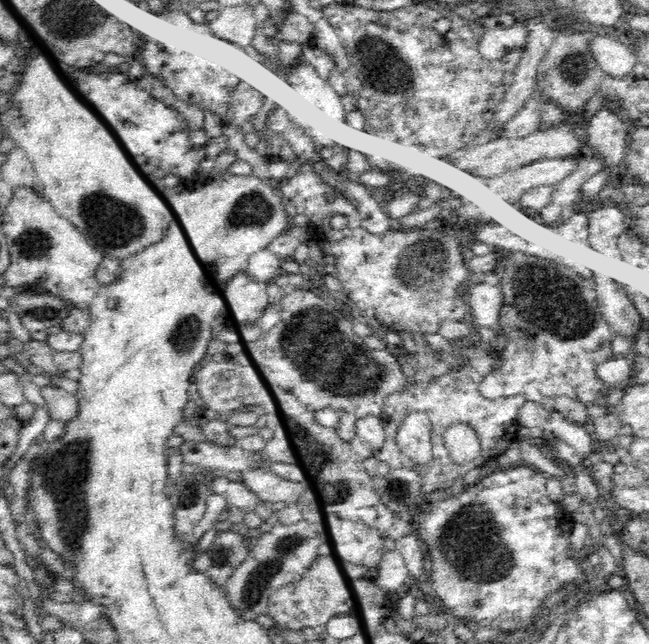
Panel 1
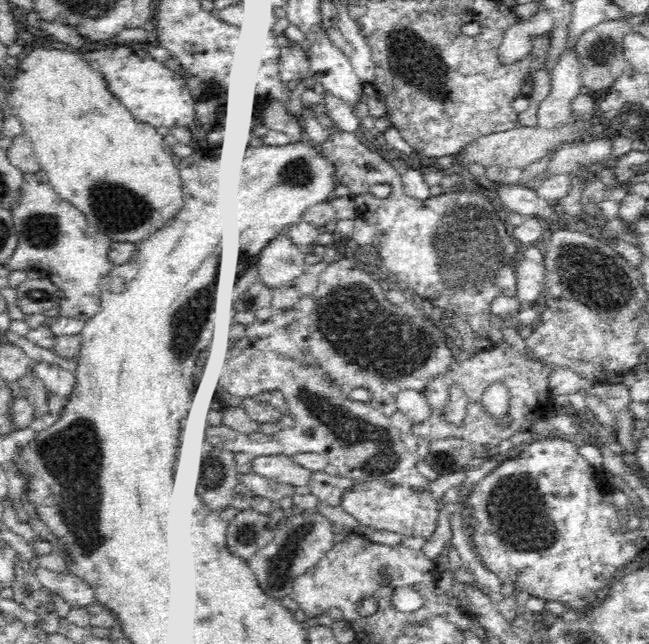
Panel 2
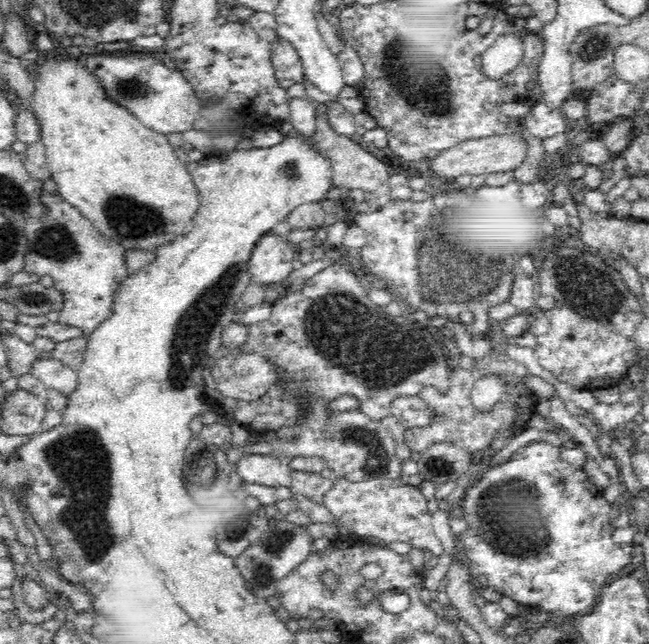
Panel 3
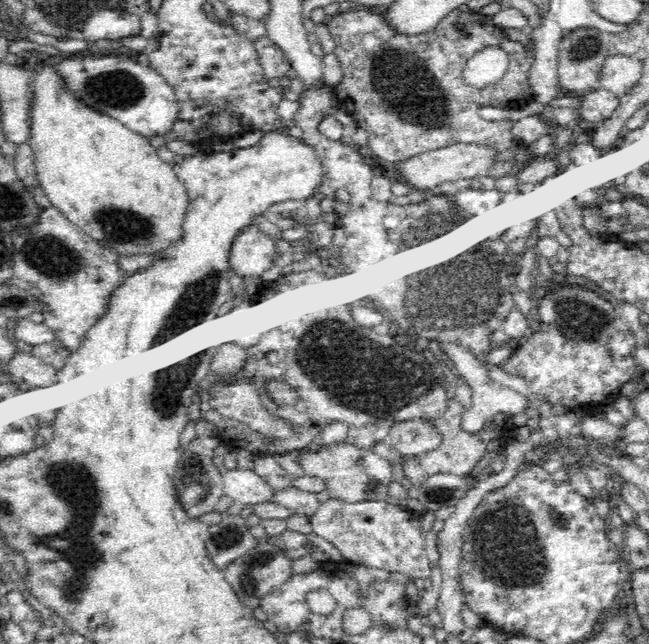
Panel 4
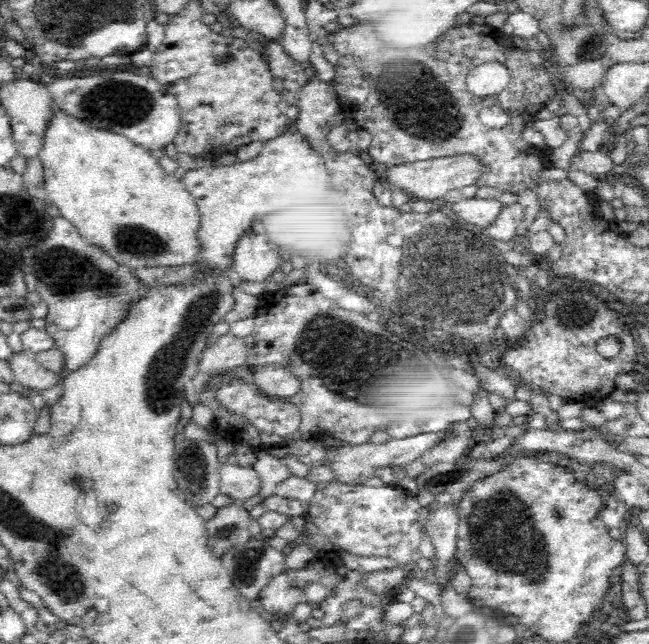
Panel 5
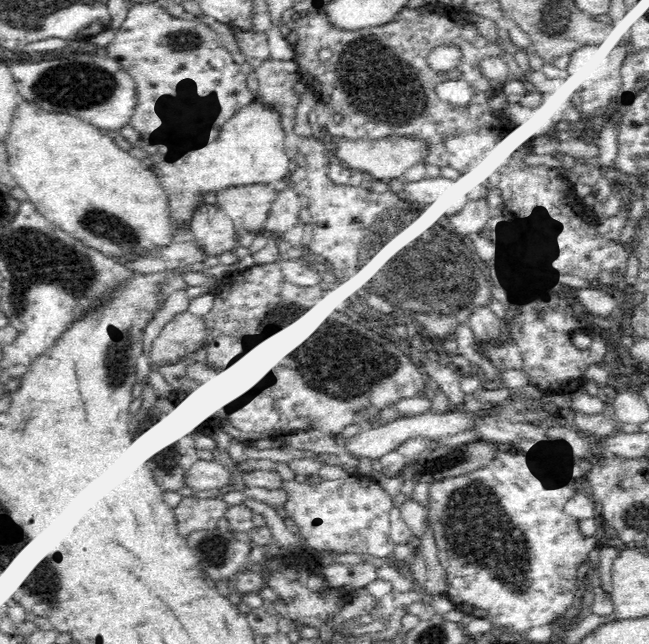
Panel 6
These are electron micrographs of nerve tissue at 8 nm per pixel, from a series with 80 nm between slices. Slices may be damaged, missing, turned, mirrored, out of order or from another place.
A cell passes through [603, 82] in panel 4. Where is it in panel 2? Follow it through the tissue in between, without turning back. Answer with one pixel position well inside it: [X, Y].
[643, 54]

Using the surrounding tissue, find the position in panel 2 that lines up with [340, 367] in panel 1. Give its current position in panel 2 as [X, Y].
[378, 341]

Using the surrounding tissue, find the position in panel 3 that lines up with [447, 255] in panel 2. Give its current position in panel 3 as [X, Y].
[434, 259]

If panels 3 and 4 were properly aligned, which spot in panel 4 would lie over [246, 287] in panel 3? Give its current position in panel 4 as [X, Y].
[228, 286]

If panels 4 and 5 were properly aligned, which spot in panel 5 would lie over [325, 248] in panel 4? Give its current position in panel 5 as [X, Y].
[330, 259]

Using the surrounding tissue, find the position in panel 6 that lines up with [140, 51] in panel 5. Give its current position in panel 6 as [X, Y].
[100, 32]

